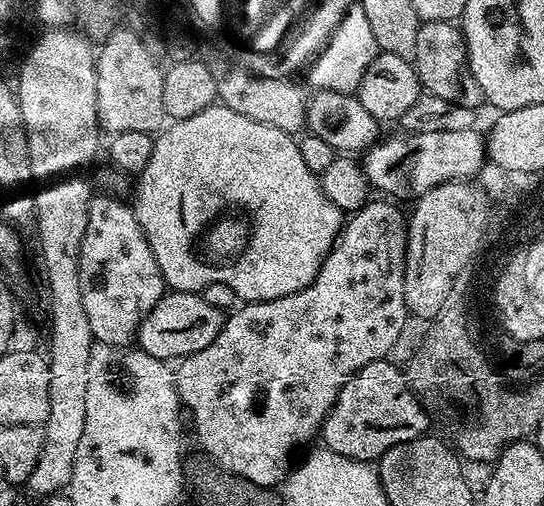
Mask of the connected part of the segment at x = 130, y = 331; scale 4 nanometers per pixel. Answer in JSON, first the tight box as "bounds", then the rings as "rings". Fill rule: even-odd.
{"bounds":[81,195,165,347],"rings":[[[115,195],[92,196],[89,207],[89,223],[85,226],[85,239],[81,242],[81,299],[85,302],[85,312],[89,327],[93,327],[96,342],[101,345],[127,347],[136,340],[141,323],[153,307],[163,298],[165,286],[161,267],[153,259],[153,247],[137,223],[134,208]]]}

